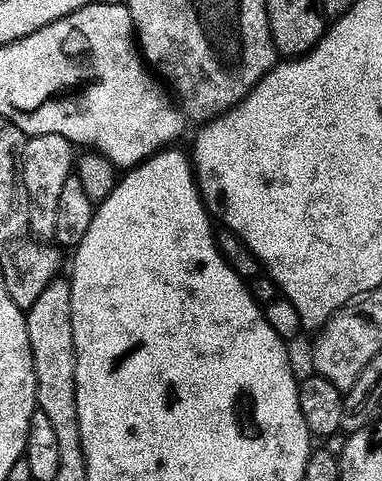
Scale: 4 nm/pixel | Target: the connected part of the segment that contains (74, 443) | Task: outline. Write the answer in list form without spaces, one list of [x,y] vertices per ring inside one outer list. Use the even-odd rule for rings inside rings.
[[[53,281],[44,289],[40,299],[28,312],[27,329],[31,338],[35,361],[35,375],[38,382],[37,406],[41,414],[52,421],[56,437],[62,435],[62,442],[56,448],[57,454],[66,451],[66,463],[78,463],[78,449],[82,439],[74,439],[74,415],[78,412],[76,401],[76,365],[78,355],[70,355],[70,334],[72,329],[72,293],[69,282]]]

